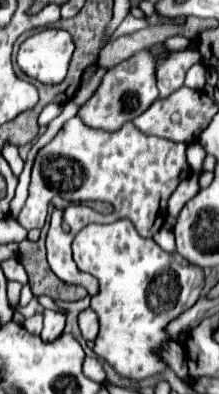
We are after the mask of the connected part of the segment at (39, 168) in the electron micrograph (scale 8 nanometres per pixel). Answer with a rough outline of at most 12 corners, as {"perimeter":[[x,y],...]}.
{"perimeter":[[75,116],[31,172],[17,222],[51,198],[109,202],[151,238],[191,174],[185,144]]}

